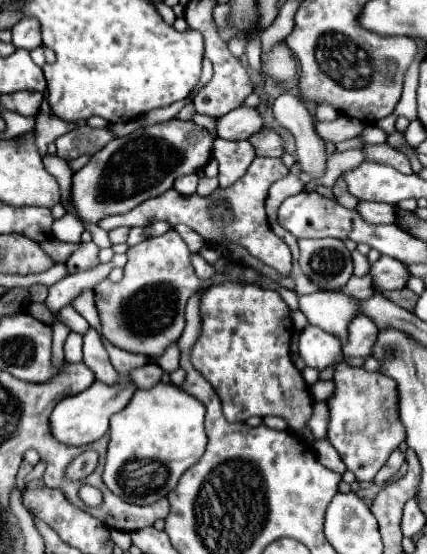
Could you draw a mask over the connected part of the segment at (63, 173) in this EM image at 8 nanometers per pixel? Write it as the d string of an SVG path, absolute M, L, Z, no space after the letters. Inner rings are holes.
M45 157L43 159L43 163L45 163L45 169L51 173L51 175L55 175L55 179L59 181L59 187L61 187L61 205L65 207L65 211L67 213L71 213L71 215L75 215L75 207L71 207L71 169L69 169L69 165L63 161L63 159L59 159L59 157Z

